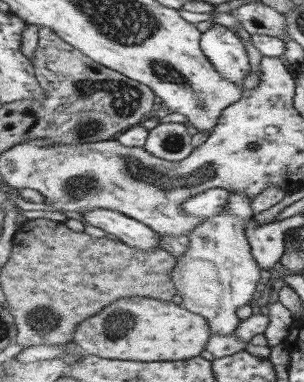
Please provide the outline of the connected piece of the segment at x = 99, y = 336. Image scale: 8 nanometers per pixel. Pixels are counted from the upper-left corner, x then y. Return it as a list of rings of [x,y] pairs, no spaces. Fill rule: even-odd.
[[[149,297],[124,298],[83,321],[74,343],[87,355],[124,361],[186,361],[205,351],[212,329],[205,317],[171,301]]]

